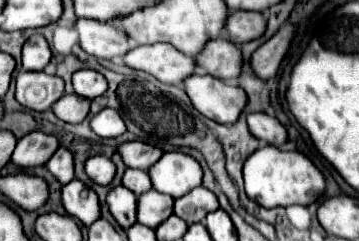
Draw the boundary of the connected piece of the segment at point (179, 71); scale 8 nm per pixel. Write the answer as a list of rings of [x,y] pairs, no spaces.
[[[149,44],[137,46],[125,54],[125,64],[137,70],[153,74],[163,84],[183,86],[183,82],[193,74],[197,62],[195,58],[179,52],[171,44]]]

